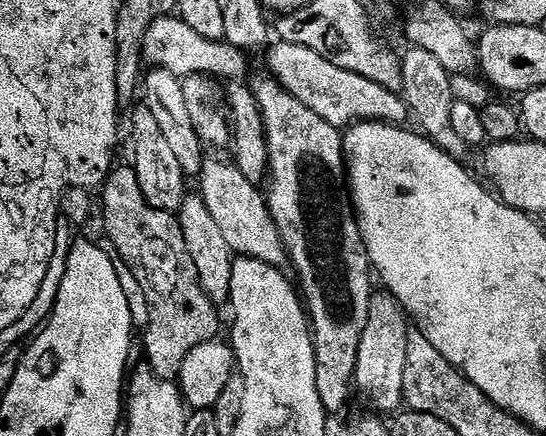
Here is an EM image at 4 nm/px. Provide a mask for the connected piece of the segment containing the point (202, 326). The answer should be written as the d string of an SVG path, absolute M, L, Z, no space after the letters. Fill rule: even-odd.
M132 166L115 167L106 177L100 195L106 207L102 212L106 236L114 243L117 259L134 271L146 299L150 321L144 326L145 359L160 378L177 381L184 358L188 358L196 346L209 344L217 337L214 335L218 332L219 309L210 301L208 294L204 294L196 274L196 262L192 262L192 254L188 254L177 219L171 213L158 212L146 203L144 190L140 190L140 178Z

